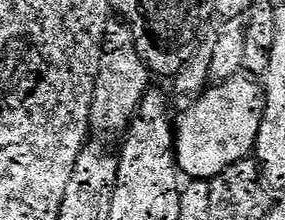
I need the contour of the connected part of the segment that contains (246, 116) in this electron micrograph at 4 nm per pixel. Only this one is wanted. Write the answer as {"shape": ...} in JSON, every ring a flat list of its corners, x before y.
{"shape":[[244,75,213,84,193,103,183,110,188,121,184,122,184,142,175,142,174,160,184,161,179,169,183,176,206,183,226,167,253,156,258,131,264,114,264,91,259,80,251,81]]}

